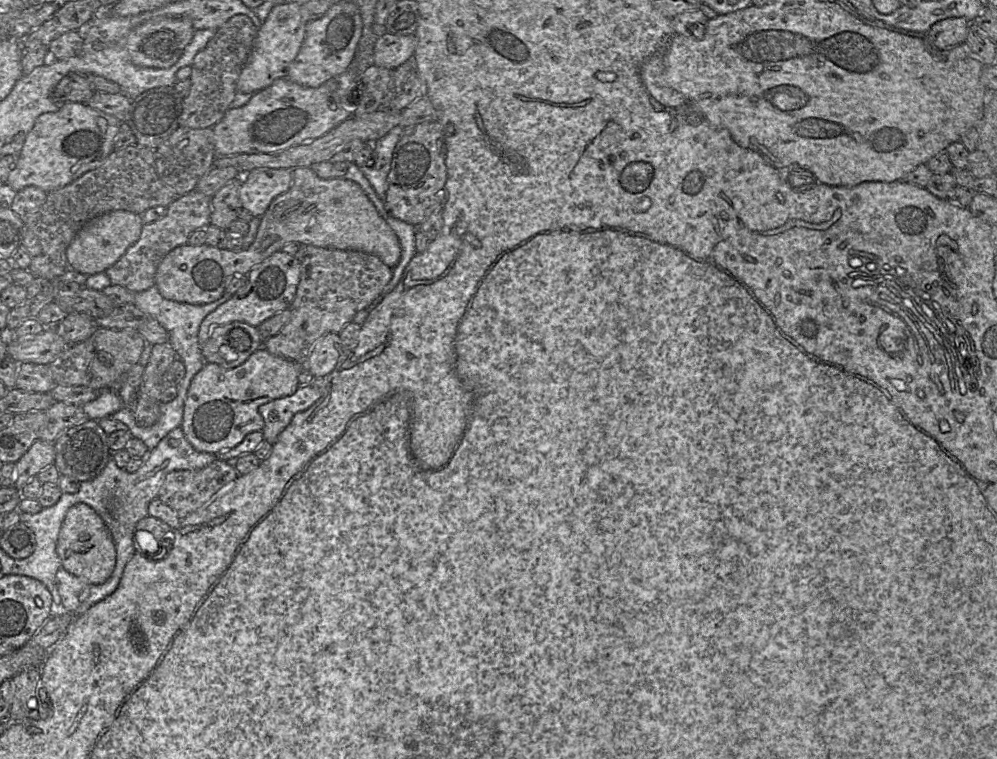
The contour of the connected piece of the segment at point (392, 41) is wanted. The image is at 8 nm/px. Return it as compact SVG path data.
M383 32L375 42L372 64L394 70L413 59L415 48L416 37L414 35L393 35Z

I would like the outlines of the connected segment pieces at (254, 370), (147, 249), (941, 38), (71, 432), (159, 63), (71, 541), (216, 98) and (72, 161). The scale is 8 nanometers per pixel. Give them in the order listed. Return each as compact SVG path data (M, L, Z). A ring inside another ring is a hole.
M263 346L235 368L225 368L215 363L205 363L191 380L184 403L182 430L189 443L198 451L218 453L229 450L243 441L251 432L261 431L264 420L259 406L272 400L292 395L299 388L298 376L303 367L298 363L275 356Z
M193 190L178 197L167 206L167 213L160 219L142 226L139 239L105 273L112 285L120 285L133 292L141 292L155 285L155 275L160 261L177 246L186 244L191 233L210 224L211 197Z
M961 17L946 18L933 24L927 35L931 43L940 50L963 44L969 22Z
M93 419L63 432L54 442L54 447L54 465L57 467L60 476L65 475L79 482L89 481L98 476L112 455L108 435L98 421Z
M160 16L136 26L127 36L126 48L133 64L140 67L169 68L191 42L195 29L189 18Z
M84 503L68 510L59 532L57 554L66 571L91 584L106 582L116 564L116 547L109 529L95 510Z
M246 15L231 17L222 27L216 29L213 38L194 57L191 86L183 98L179 126L193 129L212 128L218 123L237 92L237 81L253 49L258 28Z
M64 103L58 111L40 115L17 155L16 167L4 184L12 192L28 186L51 192L70 184L100 166L114 150L113 142L120 123L116 117L91 108L86 103Z

